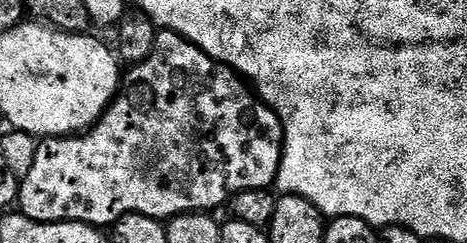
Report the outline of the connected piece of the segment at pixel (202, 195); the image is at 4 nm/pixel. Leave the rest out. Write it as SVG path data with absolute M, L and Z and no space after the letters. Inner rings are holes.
M160 31L157 32L156 46L152 54L142 63L131 66L123 74L116 98L112 100L107 111L97 119L91 129L70 137L45 137L39 142L38 155L34 155L34 167L30 167L30 175L26 175L20 182L18 209L25 217L47 225L59 221L81 221L97 227L110 227L127 213L141 213L151 217L171 219L182 216L184 213L215 211L214 209L219 205L220 208L227 206L231 198L236 197L240 192L275 186L283 154L284 128L282 123L274 110L256 96L252 86L231 67L206 55L195 43L187 41L182 35Z

